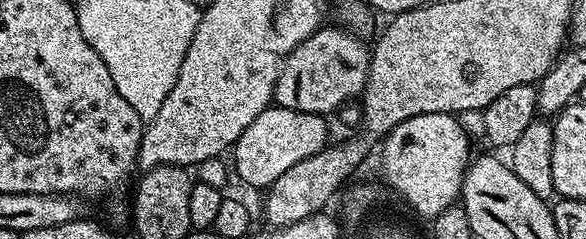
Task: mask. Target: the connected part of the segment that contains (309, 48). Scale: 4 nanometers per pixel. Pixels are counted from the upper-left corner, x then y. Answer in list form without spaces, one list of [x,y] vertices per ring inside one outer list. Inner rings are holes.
[[[323,25],[284,60],[274,86],[277,106],[326,117],[329,111],[344,106],[349,99],[357,100],[361,96],[370,72],[371,48],[349,39],[354,37],[342,31]]]

